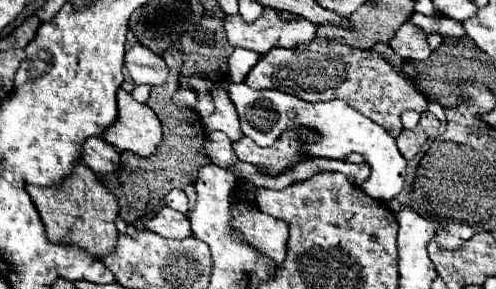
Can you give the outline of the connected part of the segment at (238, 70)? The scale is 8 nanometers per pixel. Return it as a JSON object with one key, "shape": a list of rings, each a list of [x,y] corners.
{"shape":[[[235,48],[228,60],[228,81],[234,83],[245,82],[245,76],[249,70],[257,64],[259,52],[247,50],[247,48]]]}

